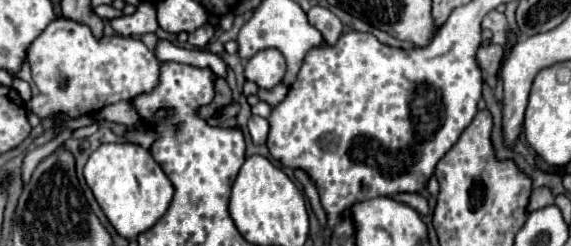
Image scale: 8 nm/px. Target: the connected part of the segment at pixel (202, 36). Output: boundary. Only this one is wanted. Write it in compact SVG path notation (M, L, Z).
M205 24L201 28L195 30L193 33L189 34L188 43L197 48L205 48L205 46L211 41L215 33L215 26L211 24Z

